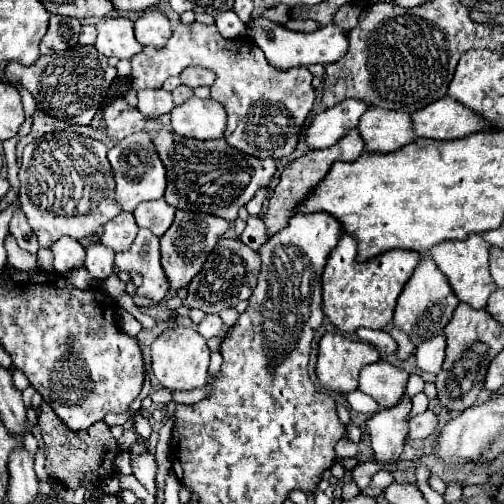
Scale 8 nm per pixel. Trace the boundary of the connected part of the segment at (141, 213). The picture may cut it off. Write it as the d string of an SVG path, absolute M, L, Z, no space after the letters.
M150 200L150 202L138 204L132 214L140 228L148 228L152 230L152 234L162 236L170 228L174 220L174 212L176 208L172 208L164 200Z

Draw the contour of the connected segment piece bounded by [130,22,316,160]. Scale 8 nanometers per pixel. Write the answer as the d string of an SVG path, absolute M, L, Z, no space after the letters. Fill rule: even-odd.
M180 24L164 48L144 48L130 58L132 84L136 90L162 88L170 76L180 76L188 66L212 68L216 80L212 84L212 98L218 100L228 114L224 140L256 158L282 158L294 152L304 122L316 100L312 88L312 74L308 68L294 68L290 72L274 72L262 50L256 44L240 40L224 40L216 26Z

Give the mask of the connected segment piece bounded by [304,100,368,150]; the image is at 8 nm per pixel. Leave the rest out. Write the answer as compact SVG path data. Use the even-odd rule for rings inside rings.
M344 100L332 108L316 114L304 134L308 148L310 150L330 148L348 130L358 126L358 118L366 110L368 110L368 104L362 104L362 100Z

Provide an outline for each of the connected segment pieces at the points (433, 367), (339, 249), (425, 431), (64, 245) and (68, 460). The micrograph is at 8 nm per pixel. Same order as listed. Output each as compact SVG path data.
M434 336L426 340L422 346L416 348L416 362L420 370L424 372L434 372L438 374L444 362L444 348L446 348L446 338L444 336Z
M342 236L332 250L322 272L322 310L342 332L354 334L360 326L382 330L392 322L396 298L420 262L420 254L410 250L390 250L368 262L356 262L356 242Z
M426 410L422 414L416 414L416 416L410 418L408 436L410 438L426 438L426 436L430 436L436 430L436 424L438 424L438 418L436 418L434 412Z
M70 236L58 238L52 244L52 252L54 252L54 270L60 274L80 268L84 264L84 254L86 254L84 246Z
M42 402L38 410L38 424L42 428L42 438L46 444L46 470L56 480L60 480L66 488L76 488L80 478L84 476L90 476L92 480L96 480L98 476L104 478L106 474L112 474L114 458L118 456L118 442L110 434L110 428L104 422L92 424L86 430L74 432L56 416L56 412L50 408L48 402Z

